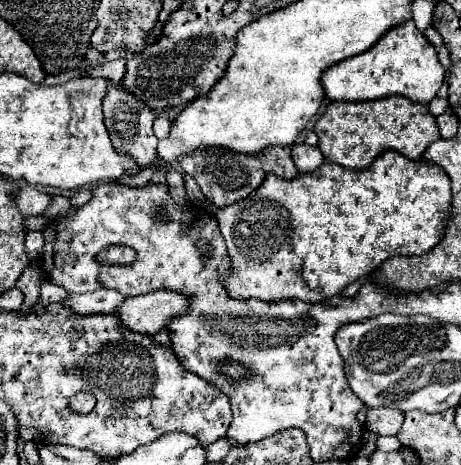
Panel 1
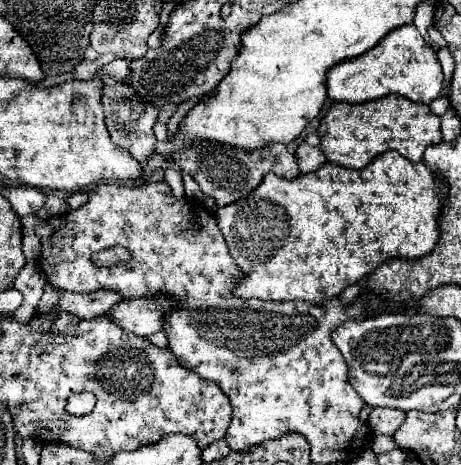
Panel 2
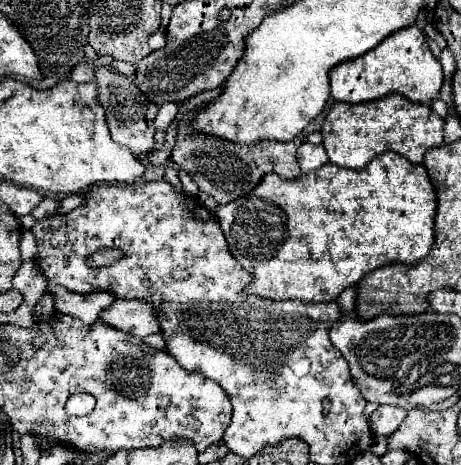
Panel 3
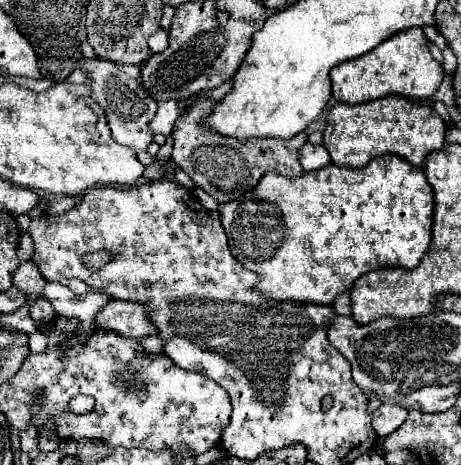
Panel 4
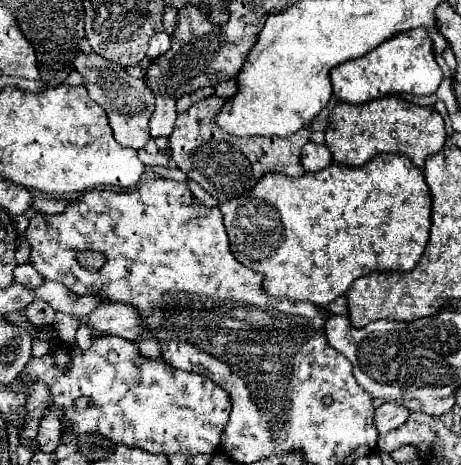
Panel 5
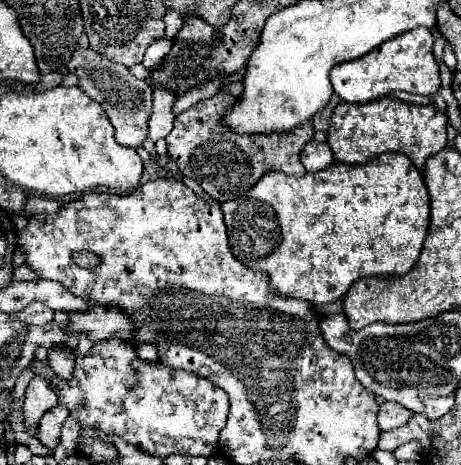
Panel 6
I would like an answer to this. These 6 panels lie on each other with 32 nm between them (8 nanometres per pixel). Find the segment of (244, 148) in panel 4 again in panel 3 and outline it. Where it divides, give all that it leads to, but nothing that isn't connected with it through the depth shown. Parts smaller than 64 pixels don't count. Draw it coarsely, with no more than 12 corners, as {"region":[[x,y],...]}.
{"region":[[178,122],[172,160],[218,204],[246,196],[268,172],[302,174],[290,142],[242,146]]}

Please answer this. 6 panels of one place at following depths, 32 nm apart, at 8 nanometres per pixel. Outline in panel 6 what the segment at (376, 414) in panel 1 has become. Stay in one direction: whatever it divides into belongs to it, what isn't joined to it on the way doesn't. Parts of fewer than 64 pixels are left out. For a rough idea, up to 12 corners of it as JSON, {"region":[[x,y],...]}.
{"region":[[384,402],[378,412],[380,430],[400,428],[412,416],[398,402]]}

